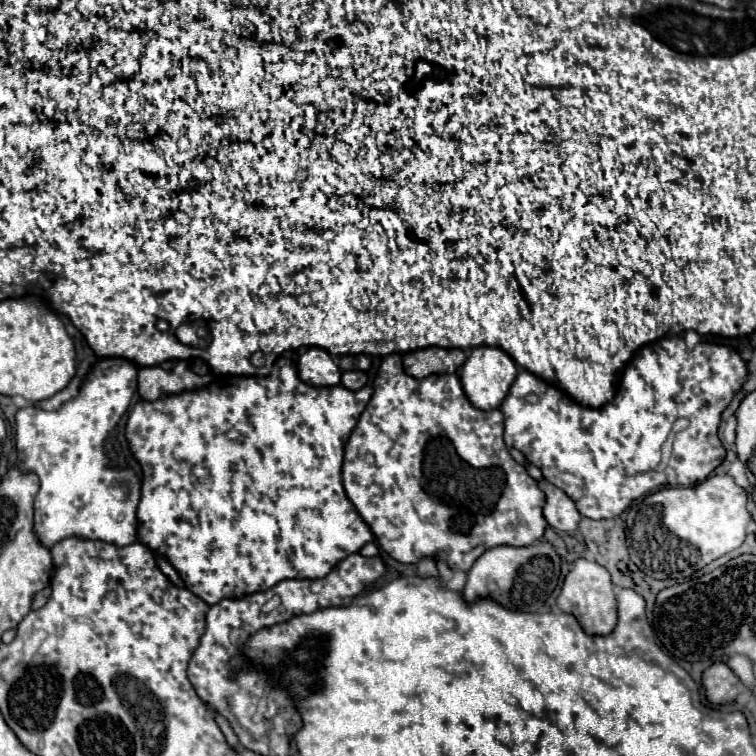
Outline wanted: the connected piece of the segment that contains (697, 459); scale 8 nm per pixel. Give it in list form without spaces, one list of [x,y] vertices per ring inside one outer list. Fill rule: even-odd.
[[[663,336],[645,344],[627,364],[617,396],[601,408],[581,406],[543,378],[519,370],[517,380],[501,404],[501,412],[505,414],[505,444],[523,452],[527,462],[535,464],[545,480],[561,488],[575,502],[581,516],[591,520],[615,518],[635,498],[653,488],[699,484],[721,464],[725,458],[725,448],[717,436],[721,414],[731,404],[735,392],[747,382],[747,376],[747,362],[731,346],[699,342],[689,350],[681,336]],[[527,394],[537,394],[541,400],[529,404],[525,400]],[[681,418],[689,420],[689,426],[675,432],[673,426]]]

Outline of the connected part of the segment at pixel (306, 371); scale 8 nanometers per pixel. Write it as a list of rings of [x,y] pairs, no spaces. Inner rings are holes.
[[[309,348],[297,364],[301,380],[309,386],[337,386],[341,384],[341,370],[327,350]]]

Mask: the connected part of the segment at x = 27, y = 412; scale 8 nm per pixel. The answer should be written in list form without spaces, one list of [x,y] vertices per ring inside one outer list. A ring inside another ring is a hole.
[[[101,358],[93,370],[89,372],[89,376],[85,378],[77,398],[65,402],[59,410],[53,410],[53,412],[45,412],[41,408],[35,408],[35,406],[27,406],[27,408],[21,408],[15,416],[17,420],[17,454],[19,454],[19,466],[23,470],[33,470],[39,480],[41,480],[41,488],[35,496],[35,534],[39,536],[39,540],[44,546],[51,548],[59,540],[65,540],[65,538],[71,538],[71,536],[79,536],[79,538],[89,538],[89,540],[103,540],[103,542],[113,542],[117,546],[127,546],[129,542],[137,542],[137,526],[139,526],[139,520],[137,520],[137,504],[139,504],[139,498],[141,498],[141,474],[125,468],[125,470],[119,470],[115,466],[111,466],[111,460],[109,456],[105,454],[105,448],[103,448],[103,442],[107,438],[107,434],[115,428],[115,424],[119,422],[119,418],[129,410],[129,404],[133,400],[137,392],[137,368],[129,362],[129,360],[121,360],[121,358]],[[111,482],[123,482],[129,486],[129,496],[125,498],[123,492],[119,488],[111,488]]]

